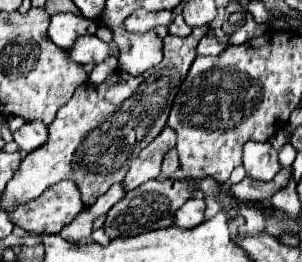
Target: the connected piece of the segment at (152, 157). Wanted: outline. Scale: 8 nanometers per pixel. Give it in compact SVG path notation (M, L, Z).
M167 125L157 139L153 139L141 153L137 159L133 159L129 173L125 177L125 187L127 191L135 189L137 185L149 181L149 179L157 179L161 175L161 163L167 151L171 151L177 143L177 133Z

